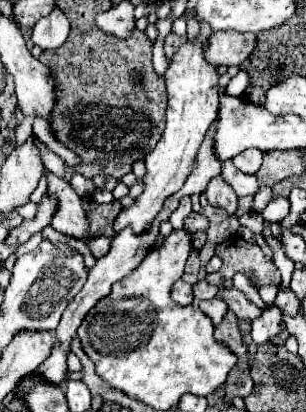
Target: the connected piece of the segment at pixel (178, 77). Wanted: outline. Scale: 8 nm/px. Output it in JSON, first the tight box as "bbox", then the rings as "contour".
{"bbox":[114,25,218,237],"contour":[[[200,25],[200,35],[194,43],[182,45],[170,61],[166,71],[166,91],[168,91],[168,109],[166,109],[166,129],[160,135],[156,147],[146,155],[146,175],[142,177],[144,191],[134,199],[130,207],[124,207],[114,219],[114,237],[124,229],[132,227],[134,233],[146,233],[146,227],[152,225],[160,213],[164,201],[176,193],[186,177],[190,175],[190,165],[194,165],[194,155],[198,153],[204,135],[210,123],[218,117],[218,73],[214,65],[208,65],[202,55],[202,45],[210,35],[208,25]]]}

